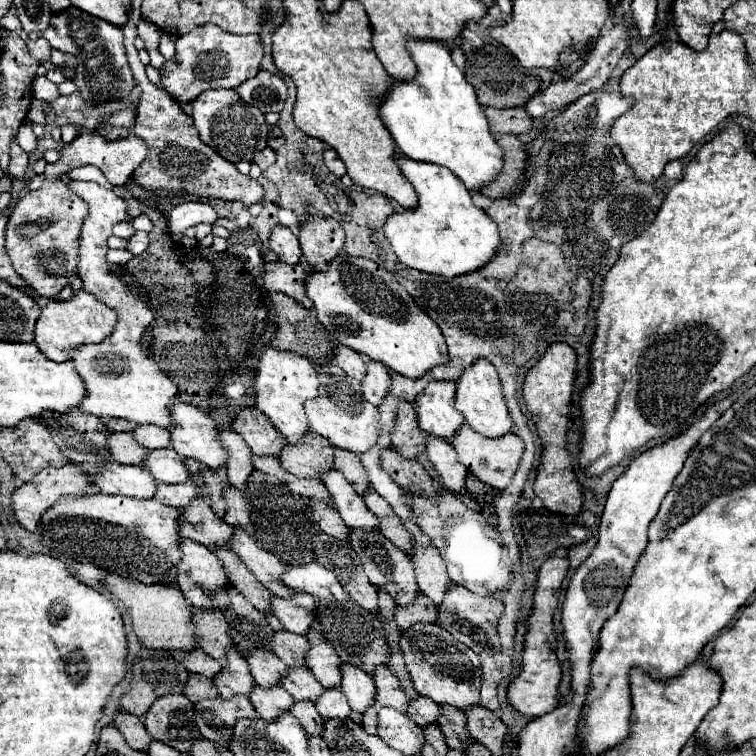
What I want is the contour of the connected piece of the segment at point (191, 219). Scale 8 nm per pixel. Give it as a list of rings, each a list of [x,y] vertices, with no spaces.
[[[191,201],[191,203],[181,203],[171,209],[171,219],[169,219],[169,231],[173,239],[177,239],[185,247],[195,247],[194,239],[183,234],[187,227],[195,227],[199,223],[213,223],[217,219],[217,213],[213,211],[211,205],[205,205],[201,201]]]

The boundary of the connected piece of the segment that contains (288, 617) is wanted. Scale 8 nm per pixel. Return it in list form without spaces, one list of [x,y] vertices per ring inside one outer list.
[[[293,593],[289,601],[273,595],[271,597],[273,615],[291,633],[305,635],[309,631],[309,625],[313,625],[313,621],[315,621],[315,609],[317,609],[315,601],[317,601],[315,597],[305,595],[305,593]]]

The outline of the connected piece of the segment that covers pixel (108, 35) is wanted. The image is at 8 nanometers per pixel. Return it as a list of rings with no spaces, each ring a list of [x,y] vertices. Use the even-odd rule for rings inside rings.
[[[69,7],[65,13],[57,13],[51,19],[51,25],[47,31],[41,33],[41,37],[49,39],[53,49],[61,49],[67,53],[73,53],[75,57],[83,59],[83,65],[75,67],[73,83],[77,85],[77,91],[85,95],[87,103],[107,101],[107,99],[125,99],[135,89],[133,73],[127,63],[127,53],[123,45],[123,31],[103,19],[97,19],[89,13],[81,13],[77,7]]]

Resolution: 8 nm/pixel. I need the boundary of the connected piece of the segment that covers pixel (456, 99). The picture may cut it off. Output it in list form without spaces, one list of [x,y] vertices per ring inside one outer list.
[[[411,39],[409,51],[419,75],[405,83],[395,81],[391,87],[393,93],[389,91],[385,101],[379,105],[379,115],[383,123],[389,125],[389,131],[403,155],[413,161],[447,167],[469,191],[479,193],[501,173],[503,149],[489,131],[475,89],[453,63],[451,53],[443,43]]]

